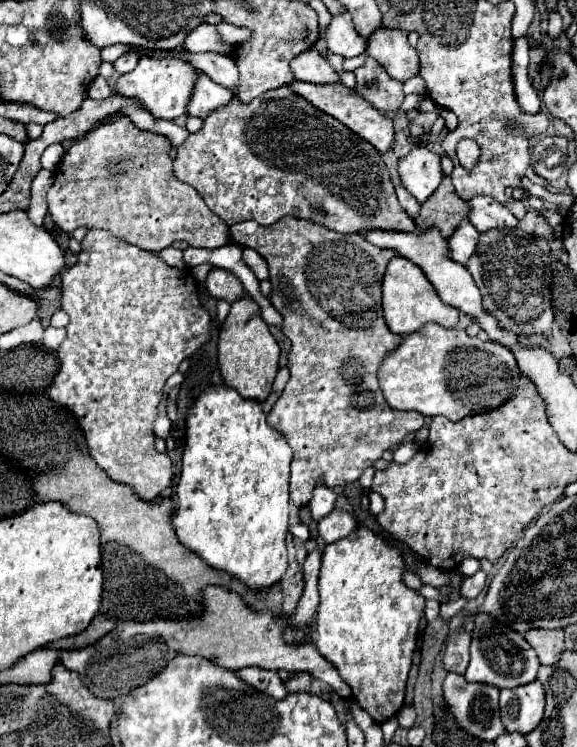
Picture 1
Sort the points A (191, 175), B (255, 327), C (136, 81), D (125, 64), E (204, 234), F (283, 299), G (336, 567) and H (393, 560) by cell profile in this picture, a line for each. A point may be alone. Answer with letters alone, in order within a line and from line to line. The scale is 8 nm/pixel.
A
B
C
D
E
F
G H

